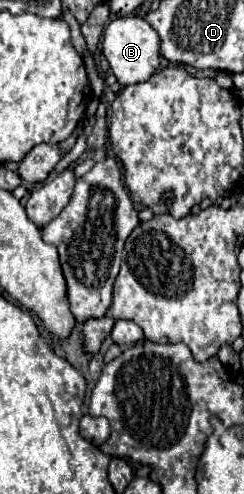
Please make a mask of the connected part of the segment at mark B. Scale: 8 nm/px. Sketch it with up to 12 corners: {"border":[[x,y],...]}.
{"border":[[139,16],[103,30],[101,50],[121,86],[161,62],[157,32]]}

